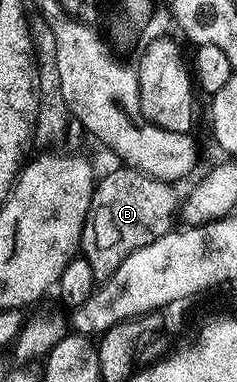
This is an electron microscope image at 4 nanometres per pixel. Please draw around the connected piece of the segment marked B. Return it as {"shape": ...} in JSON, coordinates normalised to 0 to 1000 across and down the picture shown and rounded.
{"shape":[[[502,435],[489,450],[422,469],[384,513],[384,545],[367,552],[350,594],[346,678],[392,696],[405,736],[460,725],[570,654],[662,634],[705,607],[726,605],[722,573],[747,565],[747,524],[726,484],[692,471],[616,461],[570,440]]]}

